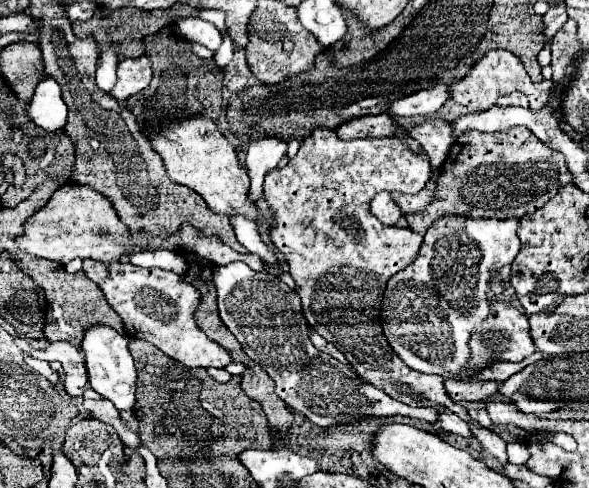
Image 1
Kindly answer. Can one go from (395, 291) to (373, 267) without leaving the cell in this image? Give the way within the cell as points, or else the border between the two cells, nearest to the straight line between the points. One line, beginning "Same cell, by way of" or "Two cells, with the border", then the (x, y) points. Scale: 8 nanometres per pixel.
Two cells, with the border (396, 356), (383, 333), (380, 320), (381, 303), (388, 280), (394, 274), (404, 270), (406, 266), (413, 264), (416, 258), (418, 258), (423, 235)

